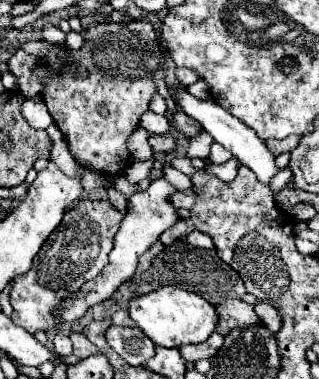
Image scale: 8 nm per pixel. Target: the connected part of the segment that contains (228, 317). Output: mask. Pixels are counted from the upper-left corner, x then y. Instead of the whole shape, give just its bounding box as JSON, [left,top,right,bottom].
[216,299,262,337]

